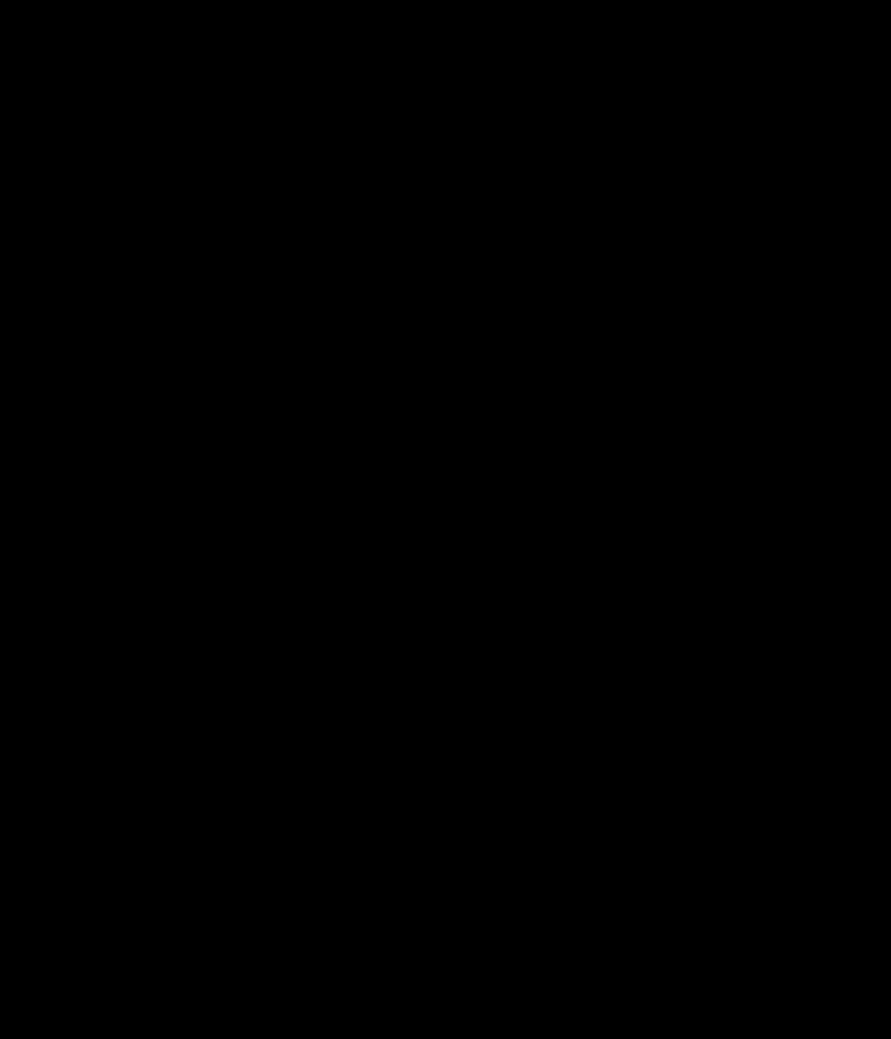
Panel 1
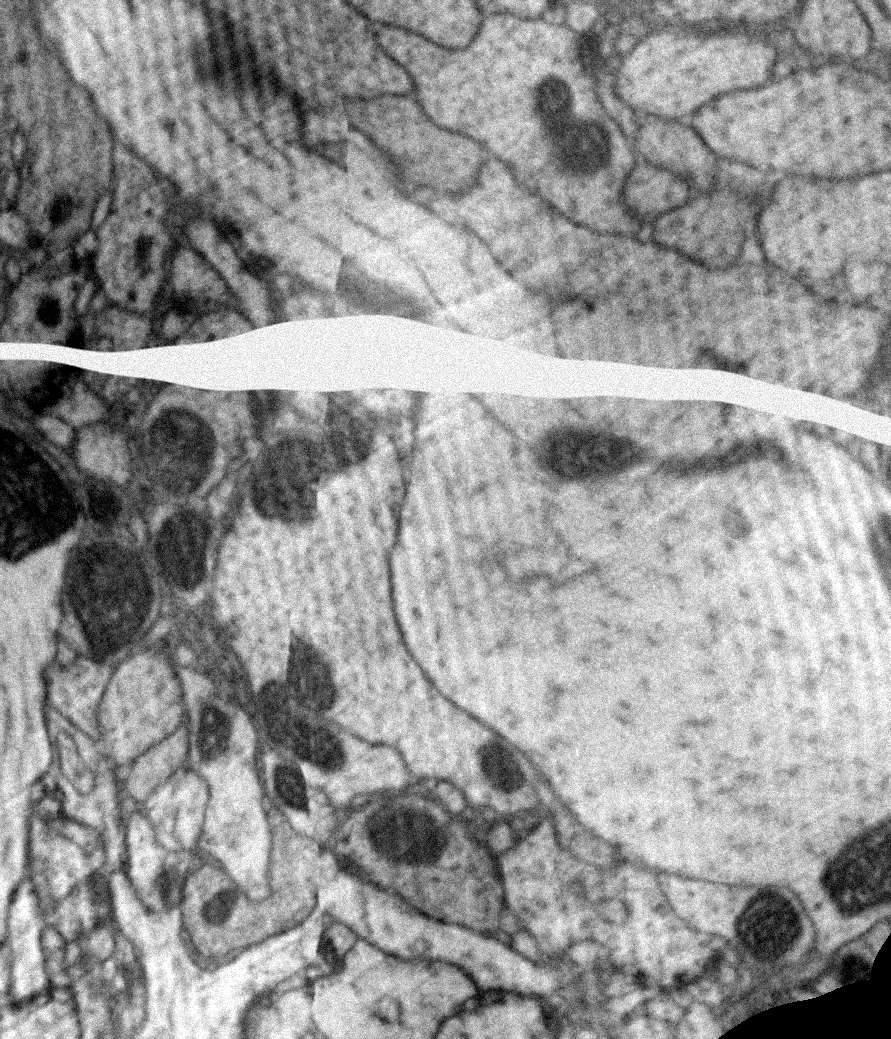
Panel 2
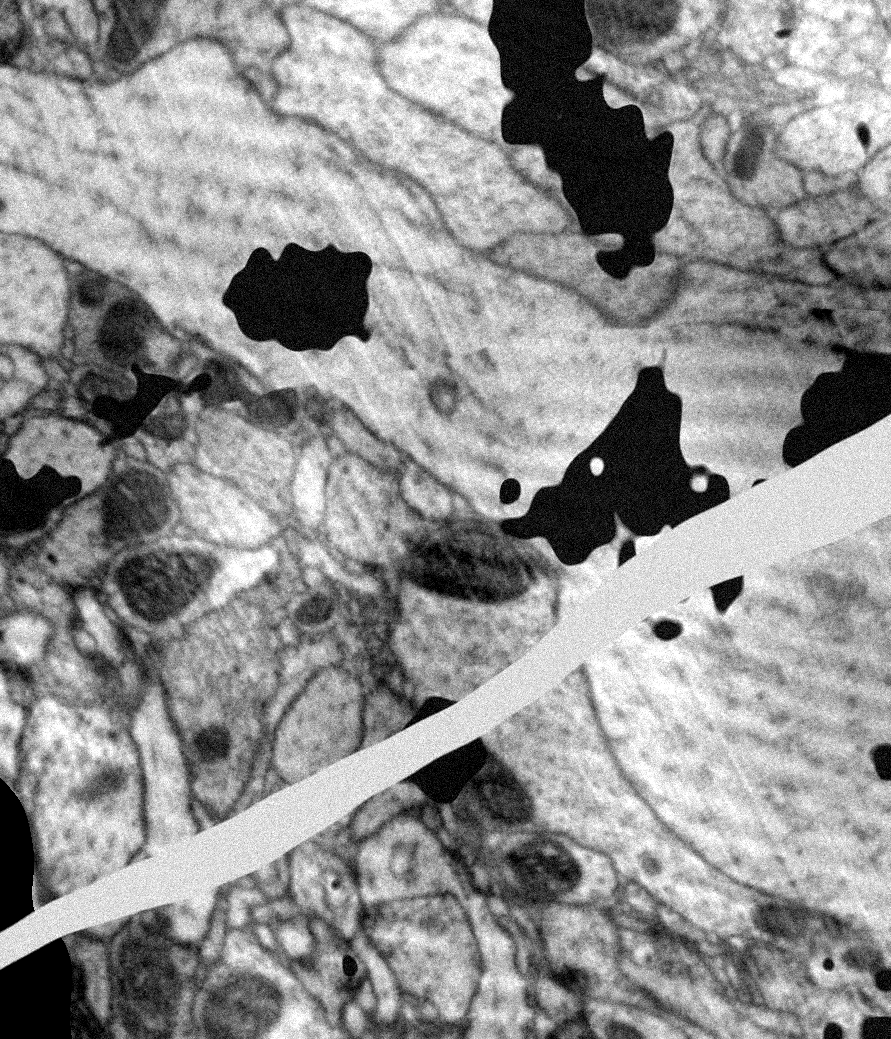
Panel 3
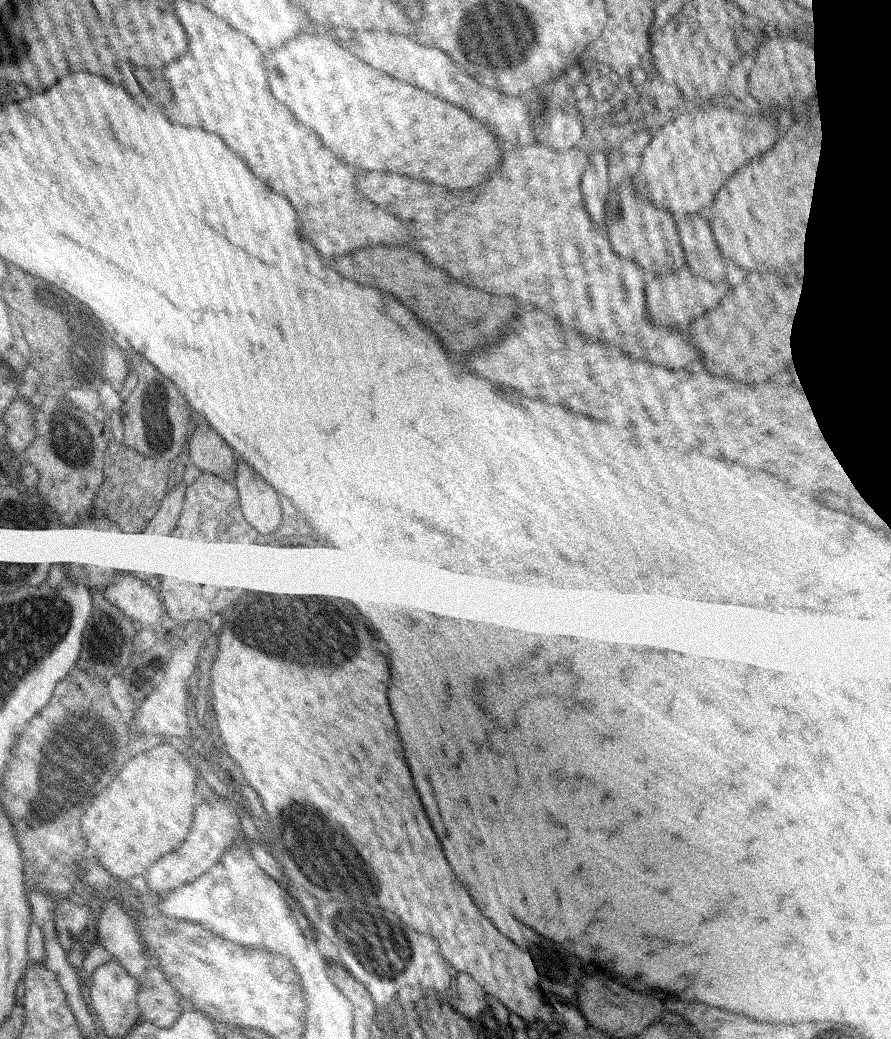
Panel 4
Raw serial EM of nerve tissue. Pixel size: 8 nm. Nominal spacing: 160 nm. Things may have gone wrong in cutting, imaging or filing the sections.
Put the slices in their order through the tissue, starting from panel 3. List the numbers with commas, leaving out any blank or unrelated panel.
3, 4, 2

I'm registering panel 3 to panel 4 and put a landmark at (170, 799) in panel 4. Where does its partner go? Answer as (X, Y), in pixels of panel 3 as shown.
(338, 729)

